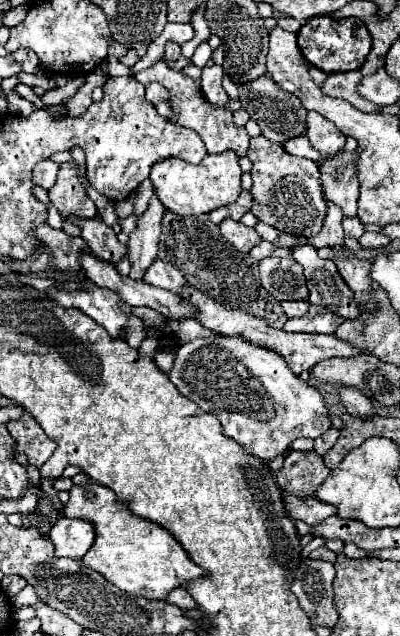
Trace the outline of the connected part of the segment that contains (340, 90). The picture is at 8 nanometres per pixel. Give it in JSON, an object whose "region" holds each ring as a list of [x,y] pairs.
{"region":[[[341,72],[341,74],[329,74],[327,82],[323,84],[323,94],[331,96],[331,98],[343,98],[347,102],[351,102],[355,108],[363,110],[363,112],[379,112],[381,108],[375,106],[373,102],[365,100],[359,92],[357,92],[357,84],[361,84],[361,72]]]}

